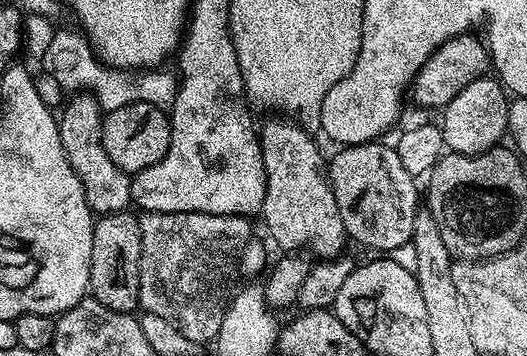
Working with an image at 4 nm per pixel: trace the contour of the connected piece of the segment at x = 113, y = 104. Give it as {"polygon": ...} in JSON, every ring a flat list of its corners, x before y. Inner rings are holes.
{"polygon":[[58,31,50,39,43,55,41,70,52,75,60,87,68,93,89,91,97,99,103,112,119,110,132,102,152,103,154,107,170,110,178,94,179,76,165,69,133,70,114,69,105,66,95,55,85,34,74,31]]}

